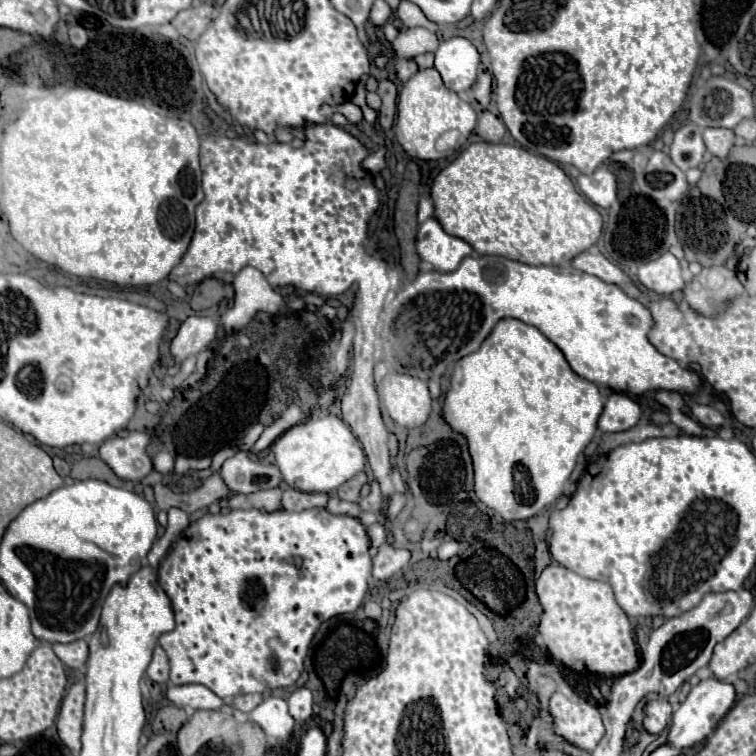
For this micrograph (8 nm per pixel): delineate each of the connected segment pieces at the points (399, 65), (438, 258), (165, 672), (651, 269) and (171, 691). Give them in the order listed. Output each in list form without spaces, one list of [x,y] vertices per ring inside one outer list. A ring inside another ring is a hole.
[[[397,61],[395,71],[397,71],[397,77],[405,83],[411,75],[417,73],[417,63],[415,61]]]
[[[427,219],[419,227],[417,255],[421,261],[433,265],[435,271],[455,271],[459,263],[471,255],[471,245],[459,237],[447,235],[437,219]]]
[[[159,645],[153,651],[153,659],[147,667],[147,677],[155,683],[167,683],[169,681],[169,659]]]
[[[663,253],[659,259],[639,267],[637,277],[641,285],[659,295],[671,295],[675,291],[681,291],[685,285],[681,277],[681,265],[671,253]]]
[[[199,683],[169,685],[167,699],[173,705],[185,705],[185,709],[189,709],[189,711],[193,711],[193,709],[227,709],[223,699],[219,699],[211,689],[207,689]]]

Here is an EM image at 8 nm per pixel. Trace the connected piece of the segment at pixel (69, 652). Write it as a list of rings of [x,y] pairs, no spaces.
[[[83,639],[75,643],[53,643],[53,651],[71,669],[81,669],[89,657],[89,647]]]

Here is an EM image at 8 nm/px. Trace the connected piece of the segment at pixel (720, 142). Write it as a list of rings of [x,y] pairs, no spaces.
[[[705,129],[703,141],[707,145],[707,151],[711,151],[715,157],[725,159],[729,155],[729,149],[735,145],[735,133],[731,129]]]

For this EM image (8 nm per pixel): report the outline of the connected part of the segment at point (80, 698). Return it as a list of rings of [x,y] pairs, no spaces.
[[[73,683],[61,703],[57,731],[61,741],[71,749],[73,755],[81,751],[81,731],[83,731],[83,705],[85,705],[85,683]]]

